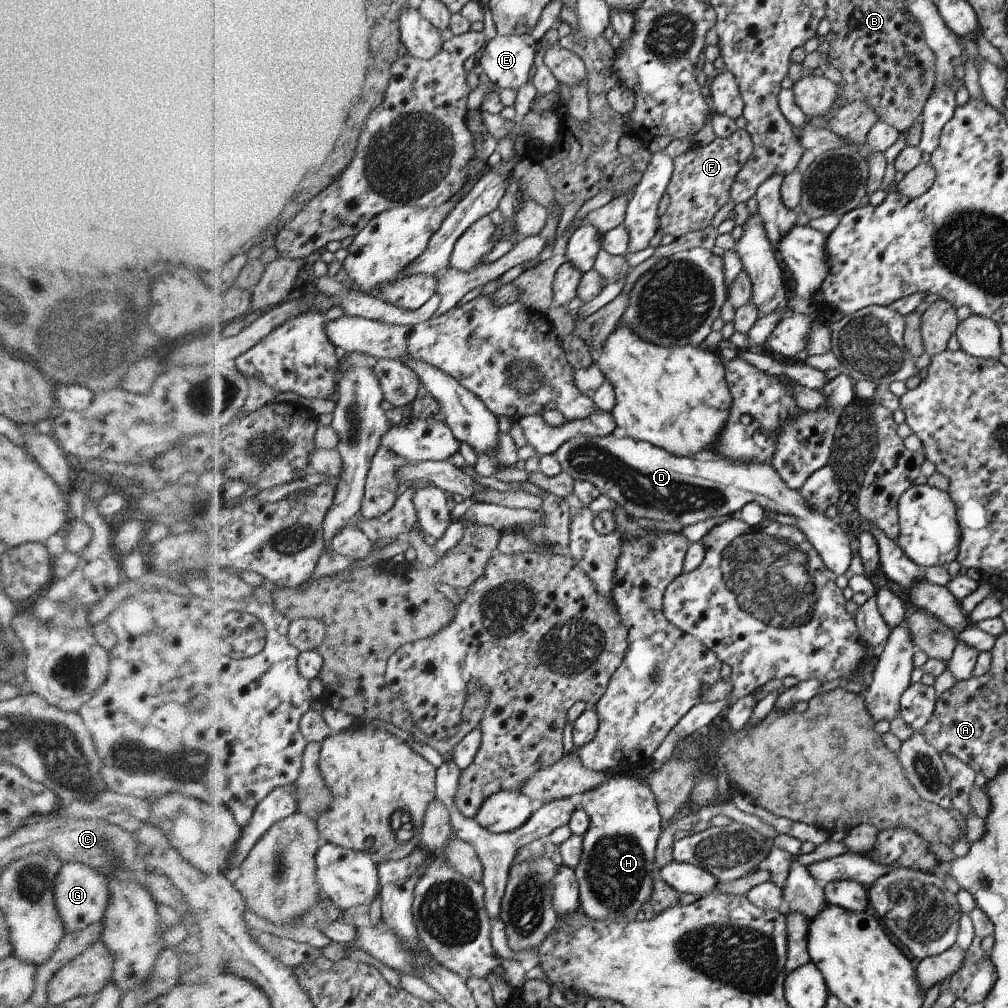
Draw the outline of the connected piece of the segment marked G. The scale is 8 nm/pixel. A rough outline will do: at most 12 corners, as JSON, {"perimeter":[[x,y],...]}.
{"perimeter":[[63,863],[54,904],[66,933],[100,923],[107,877]]}

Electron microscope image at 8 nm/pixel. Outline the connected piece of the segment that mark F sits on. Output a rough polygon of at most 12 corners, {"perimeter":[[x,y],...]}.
{"perimeter":[[749,131],[676,157],[658,230],[708,227],[753,156]]}

